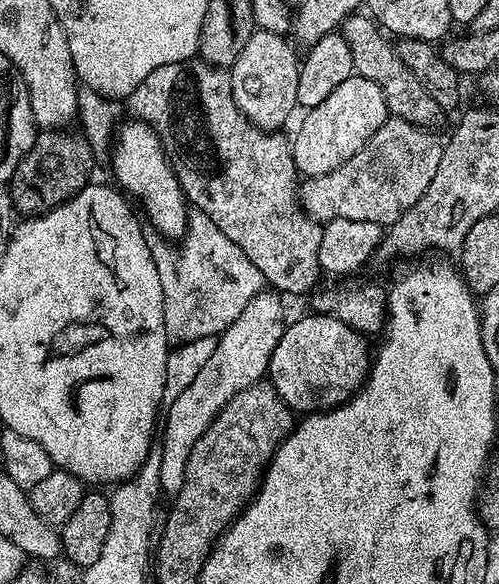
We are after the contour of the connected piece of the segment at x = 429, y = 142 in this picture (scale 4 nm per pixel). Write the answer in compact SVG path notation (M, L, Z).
M391 115L341 167L320 177L308 177L298 186L299 204L303 212L316 223L326 223L333 219L361 219L365 223L377 223L389 227L421 195L425 187L433 183L433 175L441 164L444 142L430 128L421 124L403 121Z

